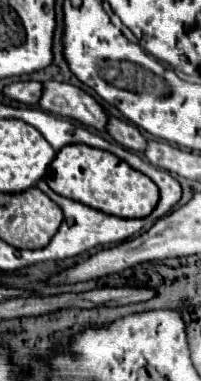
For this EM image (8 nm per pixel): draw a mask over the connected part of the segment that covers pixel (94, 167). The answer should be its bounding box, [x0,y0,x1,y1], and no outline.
[46,144,158,218]

